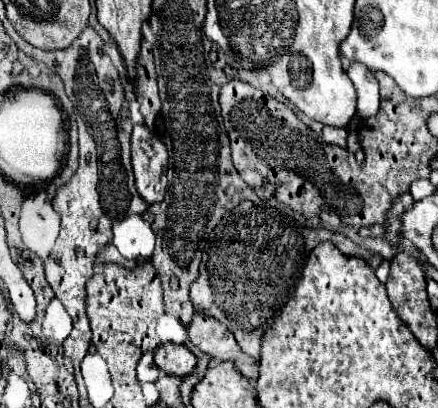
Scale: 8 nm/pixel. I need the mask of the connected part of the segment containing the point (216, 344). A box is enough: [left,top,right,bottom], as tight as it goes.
[188,311,258,381]

